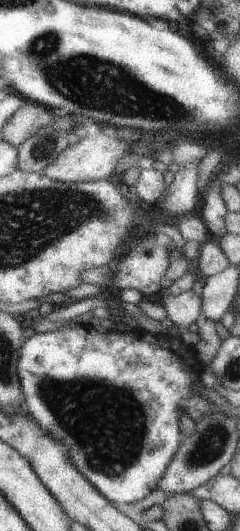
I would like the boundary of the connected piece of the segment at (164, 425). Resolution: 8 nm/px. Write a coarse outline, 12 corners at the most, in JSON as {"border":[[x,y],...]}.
{"border":[[87,325],[18,347],[20,409],[112,504],[208,402],[181,341]]}

